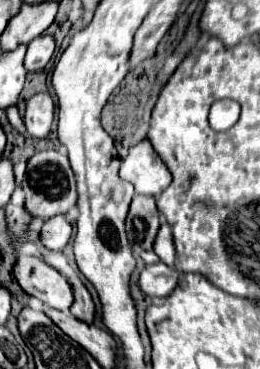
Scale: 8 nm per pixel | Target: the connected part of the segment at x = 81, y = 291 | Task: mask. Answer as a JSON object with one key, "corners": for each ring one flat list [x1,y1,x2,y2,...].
{"corners":[[70,278,68,282,70,282,72,292,74,292,74,304,70,306,70,312,72,312,78,320,90,324,92,318,94,318,94,302,92,302,90,292,88,292,86,286,80,282,80,278]]}

